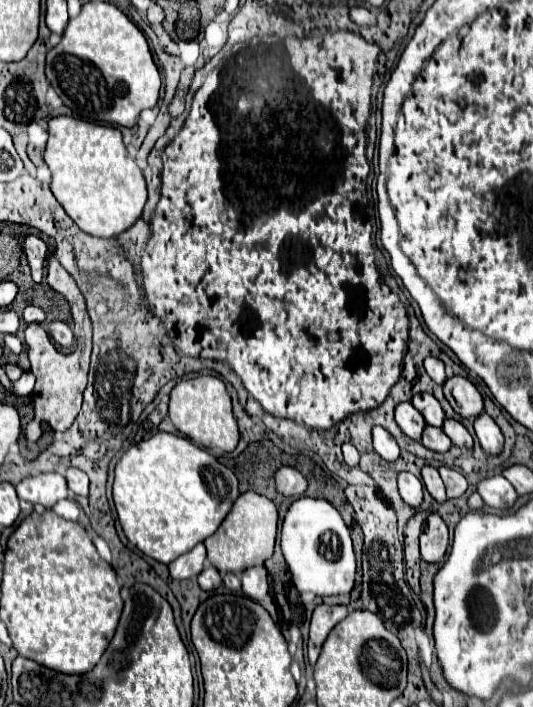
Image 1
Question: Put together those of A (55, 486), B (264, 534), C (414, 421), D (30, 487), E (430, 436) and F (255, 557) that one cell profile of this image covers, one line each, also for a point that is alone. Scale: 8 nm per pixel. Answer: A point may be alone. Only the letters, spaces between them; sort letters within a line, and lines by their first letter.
A D
B F
C
E

